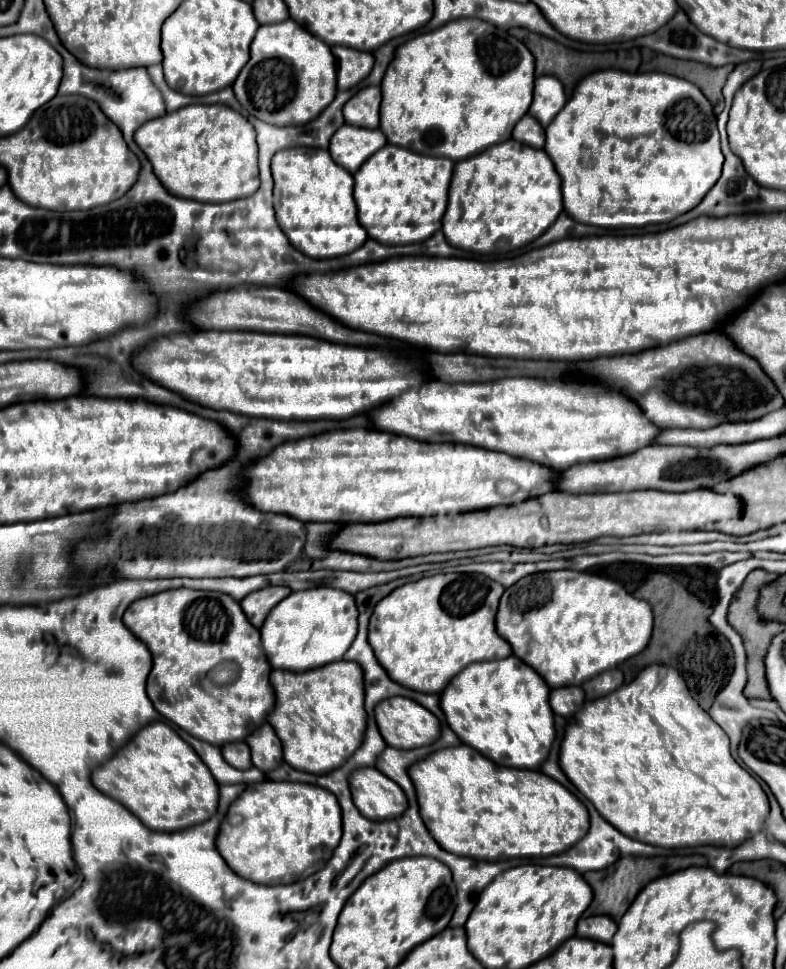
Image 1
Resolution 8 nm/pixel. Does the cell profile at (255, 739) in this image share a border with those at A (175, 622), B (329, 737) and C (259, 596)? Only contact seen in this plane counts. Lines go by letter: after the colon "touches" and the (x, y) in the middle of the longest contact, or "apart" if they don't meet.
A: touches (255, 728)
B: touches (278, 738)
C: apart

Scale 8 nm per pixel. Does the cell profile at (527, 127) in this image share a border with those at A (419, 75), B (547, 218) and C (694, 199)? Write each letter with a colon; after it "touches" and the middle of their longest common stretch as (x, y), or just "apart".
A: touches (516, 123)
B: touches (525, 144)
C: touches (545, 138)

